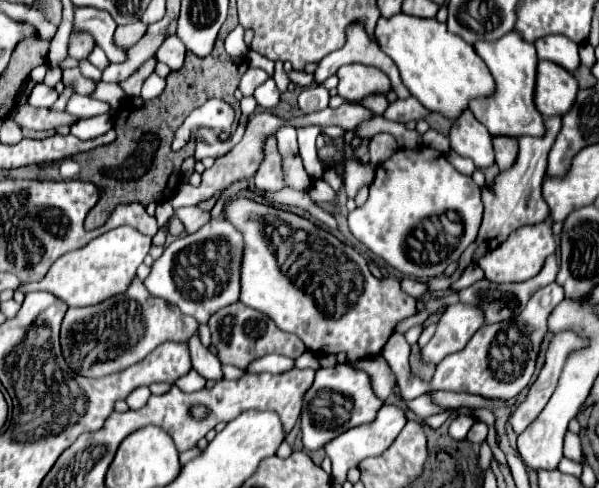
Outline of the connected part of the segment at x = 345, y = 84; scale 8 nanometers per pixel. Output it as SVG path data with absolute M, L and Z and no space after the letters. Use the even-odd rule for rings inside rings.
M345 65L337 71L339 85L337 85L337 95L351 101L359 103L367 95L381 93L387 95L391 91L389 77L379 71L377 67L367 67L367 65Z

